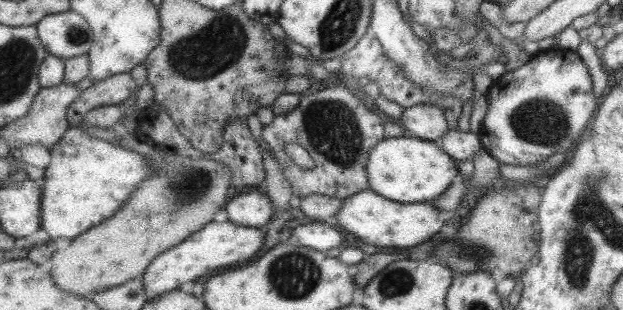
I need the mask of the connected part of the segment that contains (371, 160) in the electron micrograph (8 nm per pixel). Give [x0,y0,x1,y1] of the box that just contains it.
[366,137,459,204]

